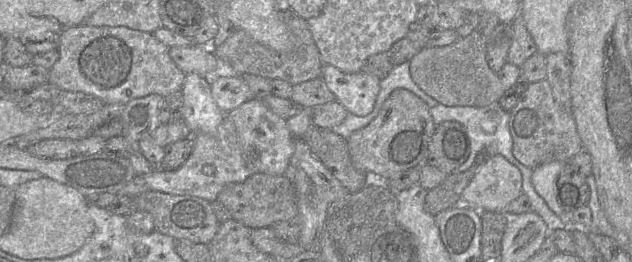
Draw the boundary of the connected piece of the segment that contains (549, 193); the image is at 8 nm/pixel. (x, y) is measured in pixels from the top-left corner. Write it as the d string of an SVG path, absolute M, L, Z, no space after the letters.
M550 161L541 164L533 169L531 182L535 191L543 198L547 206L561 219L568 231L572 229L582 229L574 226L572 220L573 213L565 212L555 197L555 182L565 163L562 161Z

